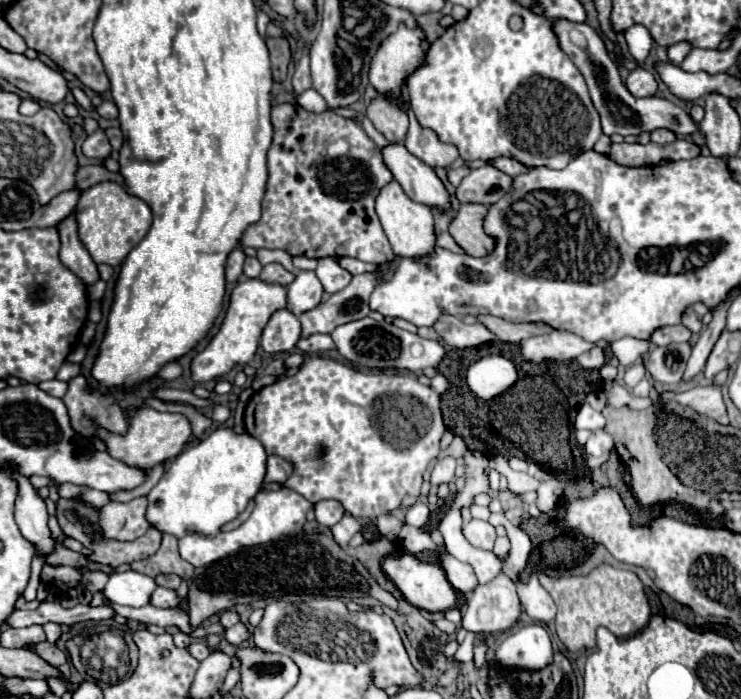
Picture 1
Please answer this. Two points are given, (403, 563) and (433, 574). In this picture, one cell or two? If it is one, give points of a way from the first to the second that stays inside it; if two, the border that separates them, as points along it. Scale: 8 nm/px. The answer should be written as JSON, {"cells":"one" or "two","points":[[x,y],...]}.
{"cells":"one","points":[[417,571]]}

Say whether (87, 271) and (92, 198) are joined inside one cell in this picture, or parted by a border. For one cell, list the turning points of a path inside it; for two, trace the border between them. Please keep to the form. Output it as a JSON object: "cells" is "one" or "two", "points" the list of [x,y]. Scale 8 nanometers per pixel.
{"cells":"two","points":[[75,211],[80,240],[97,265]]}

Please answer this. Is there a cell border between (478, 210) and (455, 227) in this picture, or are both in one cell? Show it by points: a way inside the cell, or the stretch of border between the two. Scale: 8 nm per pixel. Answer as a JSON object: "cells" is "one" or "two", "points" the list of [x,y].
{"cells":"one","points":[[467,219]]}

